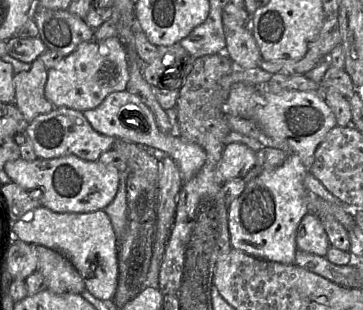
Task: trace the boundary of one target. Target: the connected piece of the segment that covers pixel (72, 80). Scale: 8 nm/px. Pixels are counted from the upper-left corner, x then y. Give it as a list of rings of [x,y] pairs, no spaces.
[[[118,36],[82,42],[56,66],[48,69],[44,95],[54,107],[85,111],[98,107],[113,92],[125,91],[129,81],[128,53]]]

